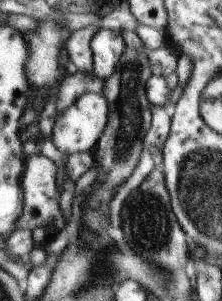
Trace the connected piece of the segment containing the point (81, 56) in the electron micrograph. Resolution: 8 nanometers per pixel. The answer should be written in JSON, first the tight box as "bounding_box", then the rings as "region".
{"bounding_box":[66,25,99,73],"region":[[[89,25],[84,29],[72,31],[72,35],[70,35],[68,43],[66,43],[66,52],[72,69],[84,73],[90,73],[93,70],[93,55],[90,42],[99,28]]]}

